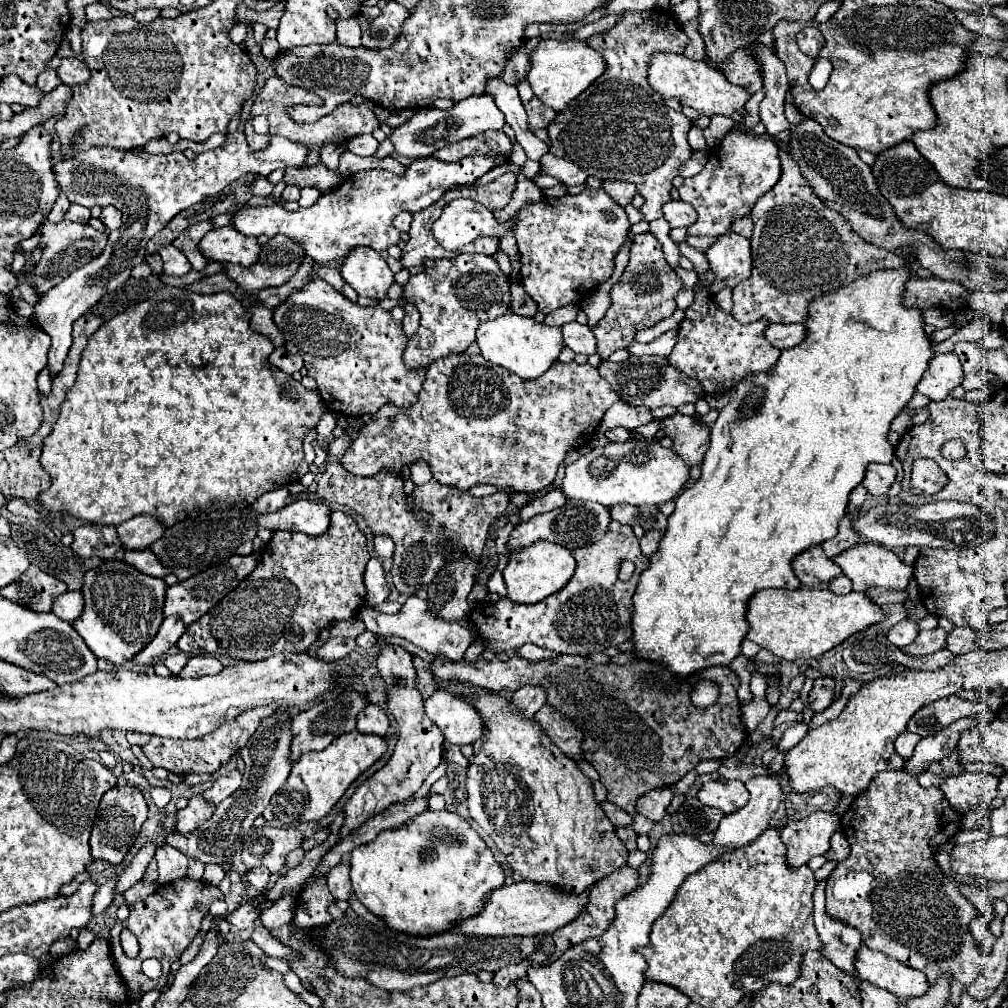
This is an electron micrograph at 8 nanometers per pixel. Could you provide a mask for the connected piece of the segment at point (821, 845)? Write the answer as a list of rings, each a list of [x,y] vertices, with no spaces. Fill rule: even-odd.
[[[818,810],[802,820],[790,820],[780,838],[788,848],[788,866],[798,868],[808,864],[810,858],[826,854],[830,848],[830,836],[840,830],[840,816],[834,812]]]

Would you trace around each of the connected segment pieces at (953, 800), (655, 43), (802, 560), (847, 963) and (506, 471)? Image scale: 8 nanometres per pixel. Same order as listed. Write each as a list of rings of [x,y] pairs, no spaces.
[[[974,772],[974,774],[958,774],[958,776],[950,776],[944,778],[944,782],[940,784],[946,800],[958,810],[958,812],[968,812],[974,806],[990,806],[992,800],[998,796],[996,788],[998,788],[1000,778],[994,774],[986,774],[986,772]]]
[[[626,10],[620,14],[620,18],[622,20],[618,20],[616,26],[612,26],[610,30],[594,34],[586,40],[586,44],[604,58],[606,72],[550,122],[550,152],[558,158],[566,158],[578,164],[586,174],[592,174],[600,180],[628,180],[636,184],[638,192],[646,200],[639,208],[644,216],[642,220],[652,222],[656,218],[662,218],[662,204],[670,200],[672,180],[680,174],[680,168],[692,156],[692,148],[686,140],[692,122],[682,112],[674,112],[672,108],[668,108],[662,96],[650,88],[646,80],[648,56],[654,52],[682,54],[688,44],[688,36],[680,28],[676,16],[668,10]]]
[[[812,546],[798,554],[792,560],[792,568],[796,578],[802,582],[802,586],[818,586],[818,584],[828,584],[836,576],[842,574],[840,566],[836,566],[820,546]]]
[[[820,880],[814,890],[814,924],[820,934],[820,940],[824,942],[822,954],[830,958],[840,970],[856,974],[854,972],[854,956],[862,942],[860,932],[854,926],[848,926],[846,922],[836,922],[836,918],[828,918],[828,912],[824,908],[824,886],[826,880]]]
[[[454,354],[454,356],[446,356],[442,360],[436,360],[432,366],[428,366],[426,370],[426,380],[424,380],[424,386],[418,394],[418,402],[412,404],[412,406],[382,406],[368,424],[364,424],[360,430],[358,430],[358,438],[354,440],[354,444],[346,450],[346,454],[342,456],[342,466],[352,472],[352,474],[358,474],[358,476],[372,476],[380,470],[392,470],[392,472],[400,472],[400,468],[404,464],[412,464],[412,462],[418,462],[418,460],[424,460],[430,464],[432,468],[432,474],[434,478],[440,482],[440,484],[448,484],[448,486],[454,486],[454,488],[460,488],[460,490],[468,490],[476,484],[492,484],[496,488],[514,488],[516,492],[540,492],[544,490],[556,476],[556,470],[558,466],[564,462],[564,456],[574,450],[574,448],[580,448],[584,444],[588,444],[594,436],[596,436],[596,428],[600,426],[602,422],[602,416],[606,414],[606,410],[618,402],[618,394],[610,388],[610,384],[598,374],[598,370],[590,364],[576,364],[576,362],[554,362],[552,368],[548,368],[540,378],[532,378],[532,380],[522,380],[518,378],[516,374],[504,370],[502,366],[496,366],[496,364],[490,364],[488,360],[484,360],[480,354],[476,356],[468,356],[468,354]]]

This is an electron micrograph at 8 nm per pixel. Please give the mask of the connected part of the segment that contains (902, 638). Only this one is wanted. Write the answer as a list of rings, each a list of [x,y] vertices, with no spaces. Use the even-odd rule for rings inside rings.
[[[912,608],[912,618],[910,618],[910,620],[902,620],[902,622],[898,622],[896,626],[892,626],[890,632],[888,632],[888,640],[890,640],[894,646],[898,646],[898,648],[904,648],[904,646],[912,644],[914,638],[916,638],[916,634],[920,632],[918,626],[916,626],[916,622],[918,622],[922,616],[924,616],[924,610],[922,610],[922,608]]]

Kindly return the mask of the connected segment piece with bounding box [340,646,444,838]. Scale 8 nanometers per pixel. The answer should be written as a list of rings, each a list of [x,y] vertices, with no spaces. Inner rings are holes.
[[[384,646],[382,654],[376,660],[376,666],[386,684],[386,712],[396,720],[400,736],[388,764],[380,768],[374,776],[370,776],[366,782],[362,782],[352,794],[352,798],[346,802],[344,806],[346,820],[340,830],[340,838],[344,838],[348,832],[358,828],[362,822],[372,818],[374,814],[386,810],[390,804],[402,802],[414,796],[424,784],[426,776],[440,764],[442,752],[444,752],[442,732],[424,714],[424,706],[422,706],[424,698],[418,690],[418,676],[412,666],[412,654],[404,650],[402,646]]]

